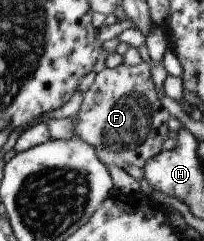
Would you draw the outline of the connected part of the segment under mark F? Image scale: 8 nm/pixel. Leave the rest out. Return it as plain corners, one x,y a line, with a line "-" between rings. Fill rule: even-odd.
145,62
133,67
119,64
113,69
103,68
93,77
93,83
83,96
79,110
73,116
75,127
73,127
73,138
81,139
89,143
95,149
97,159
106,167
125,167
130,165
135,168
142,168
143,164
150,157
155,157
161,151
162,142
167,140
167,119
169,113
161,106
159,98
149,75
149,65

